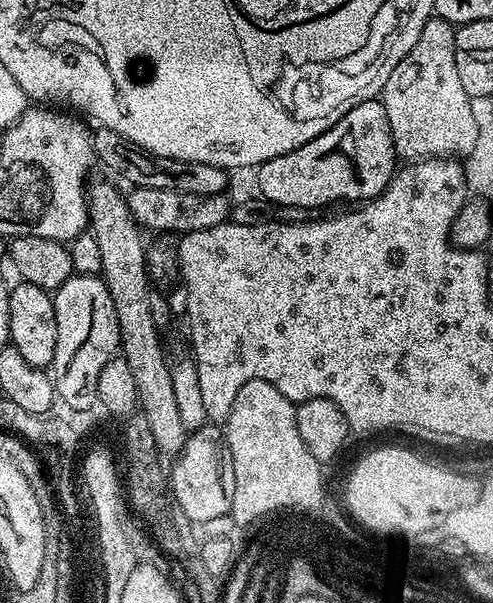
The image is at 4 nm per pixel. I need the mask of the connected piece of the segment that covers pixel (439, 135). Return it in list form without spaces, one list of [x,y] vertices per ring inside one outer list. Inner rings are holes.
[[[430,16],[423,30],[419,30],[419,38],[399,62],[399,66],[391,70],[391,78],[387,78],[379,93],[381,104],[387,110],[387,122],[391,122],[393,145],[402,161],[465,158],[475,147],[477,126],[471,112],[470,96],[467,90],[463,90],[463,82],[459,82],[459,70],[455,66],[456,33],[457,28],[442,16]]]

